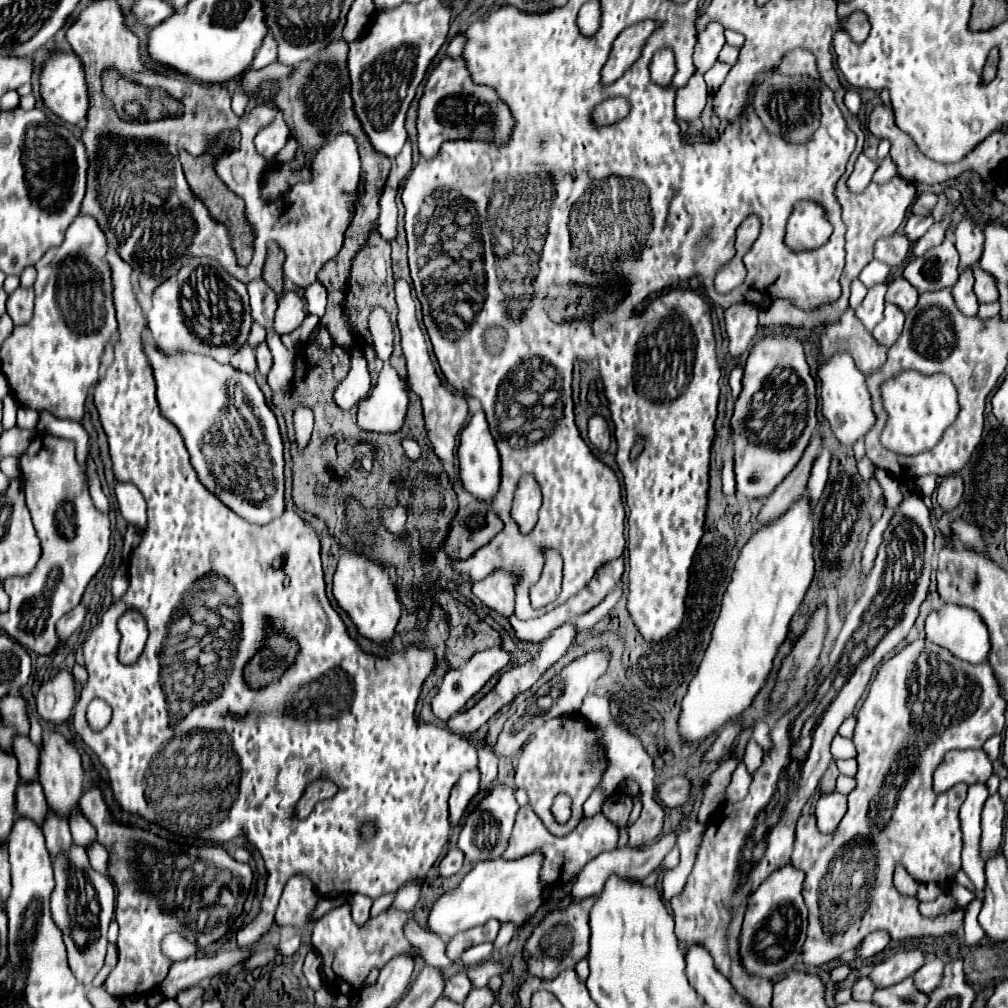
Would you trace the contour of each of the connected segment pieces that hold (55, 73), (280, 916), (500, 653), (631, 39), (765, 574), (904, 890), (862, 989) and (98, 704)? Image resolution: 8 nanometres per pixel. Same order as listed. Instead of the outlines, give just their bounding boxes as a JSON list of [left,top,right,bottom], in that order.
[[40,52,88,124],[276,874,318,928],[432,650,510,722],[602,22,656,84],[678,494,814,742],[894,866,920,896],[852,978,876,1000],[87,699,112,730]]

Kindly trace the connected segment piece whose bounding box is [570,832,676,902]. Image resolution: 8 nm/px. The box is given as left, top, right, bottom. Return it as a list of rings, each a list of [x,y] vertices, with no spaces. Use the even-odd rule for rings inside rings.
[[[674,832],[672,834],[664,834],[662,838],[654,840],[650,846],[642,846],[642,848],[620,848],[620,850],[612,850],[612,852],[602,852],[598,854],[592,862],[588,862],[588,866],[584,866],[584,870],[578,874],[578,880],[574,882],[572,890],[570,890],[570,896],[572,896],[572,902],[580,902],[588,896],[598,896],[606,884],[606,880],[616,874],[620,878],[626,878],[626,880],[634,880],[634,882],[642,882],[654,868],[658,868],[664,860],[664,856],[674,848],[676,844],[676,838],[674,838]]]

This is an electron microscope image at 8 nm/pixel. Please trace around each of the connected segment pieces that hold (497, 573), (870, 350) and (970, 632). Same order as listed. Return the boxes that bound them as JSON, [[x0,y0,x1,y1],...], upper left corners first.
[[472,570,516,616],[820,307,888,374],[924,604,990,664]]

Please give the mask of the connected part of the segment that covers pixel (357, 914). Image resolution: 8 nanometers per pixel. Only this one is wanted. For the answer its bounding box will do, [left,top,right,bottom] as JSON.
[347,894,373,926]

